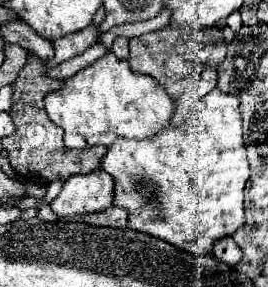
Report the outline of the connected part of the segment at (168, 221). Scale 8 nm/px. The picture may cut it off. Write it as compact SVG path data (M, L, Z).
M215 88L215 92L209 92L191 110L175 111L169 124L157 136L149 140L117 138L109 146L101 166L115 178L113 204L129 212L131 230L165 240L195 256L207 256L213 252L213 244L217 240L233 236L233 232L245 224L243 190L249 180L249 160L237 106L237 96L227 96Z

